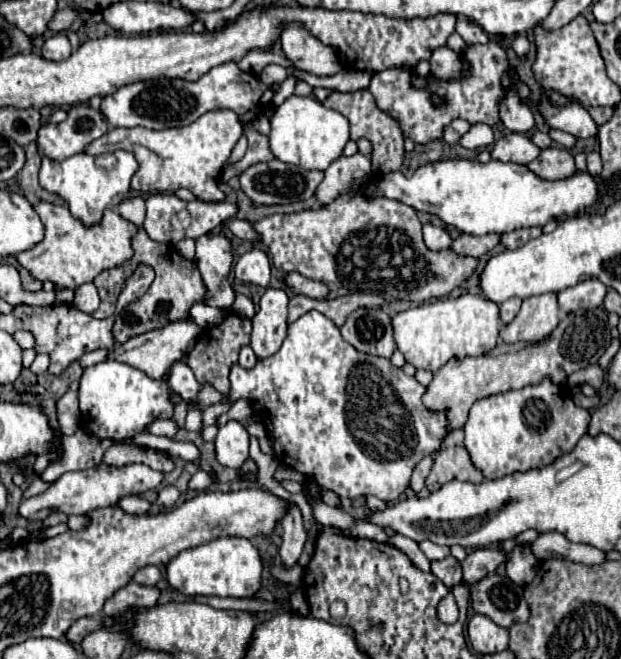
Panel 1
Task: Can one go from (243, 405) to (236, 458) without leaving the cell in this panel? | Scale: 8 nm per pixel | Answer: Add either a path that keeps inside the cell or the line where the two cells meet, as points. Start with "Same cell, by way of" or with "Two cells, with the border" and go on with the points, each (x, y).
Two cells, with the border (219, 426), (224, 426), (229, 420), (236, 420), (241, 423)

